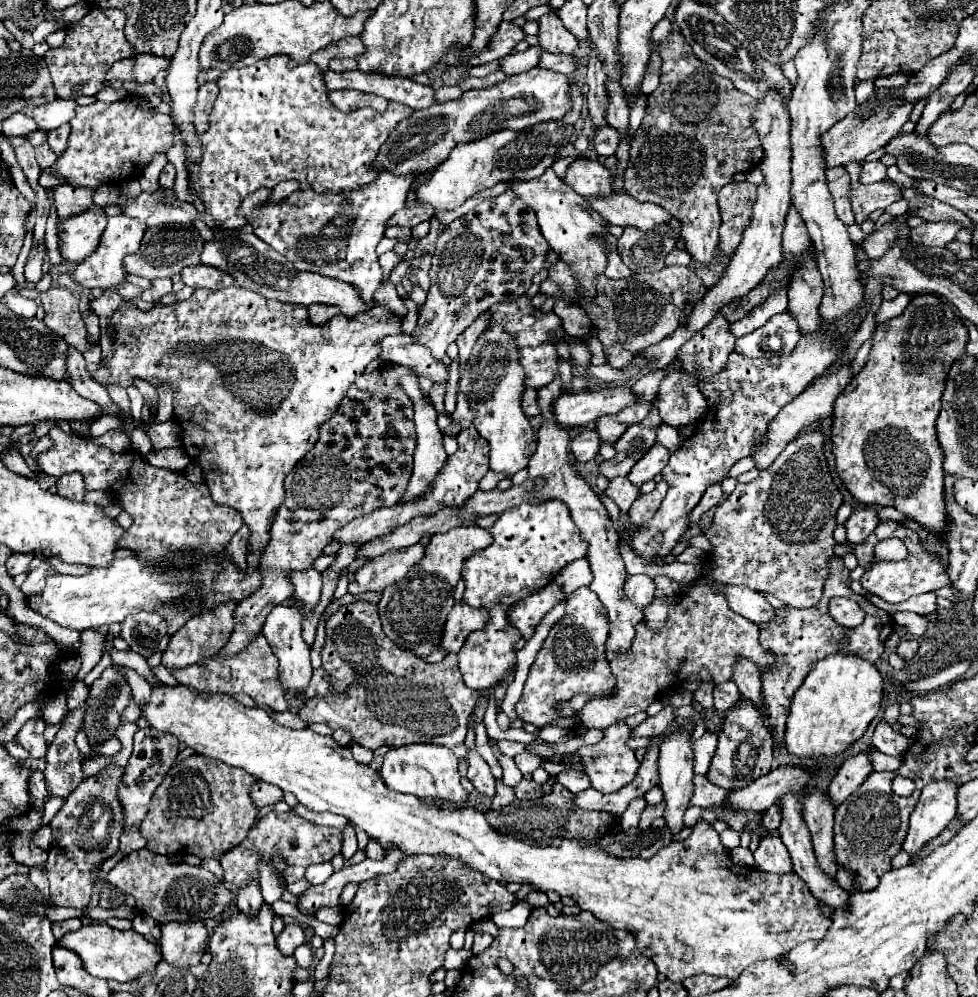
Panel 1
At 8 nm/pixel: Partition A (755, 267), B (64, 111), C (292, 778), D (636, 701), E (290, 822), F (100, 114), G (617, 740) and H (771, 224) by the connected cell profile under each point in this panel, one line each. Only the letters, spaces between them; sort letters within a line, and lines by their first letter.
A H
B
C
D
E
F
G

